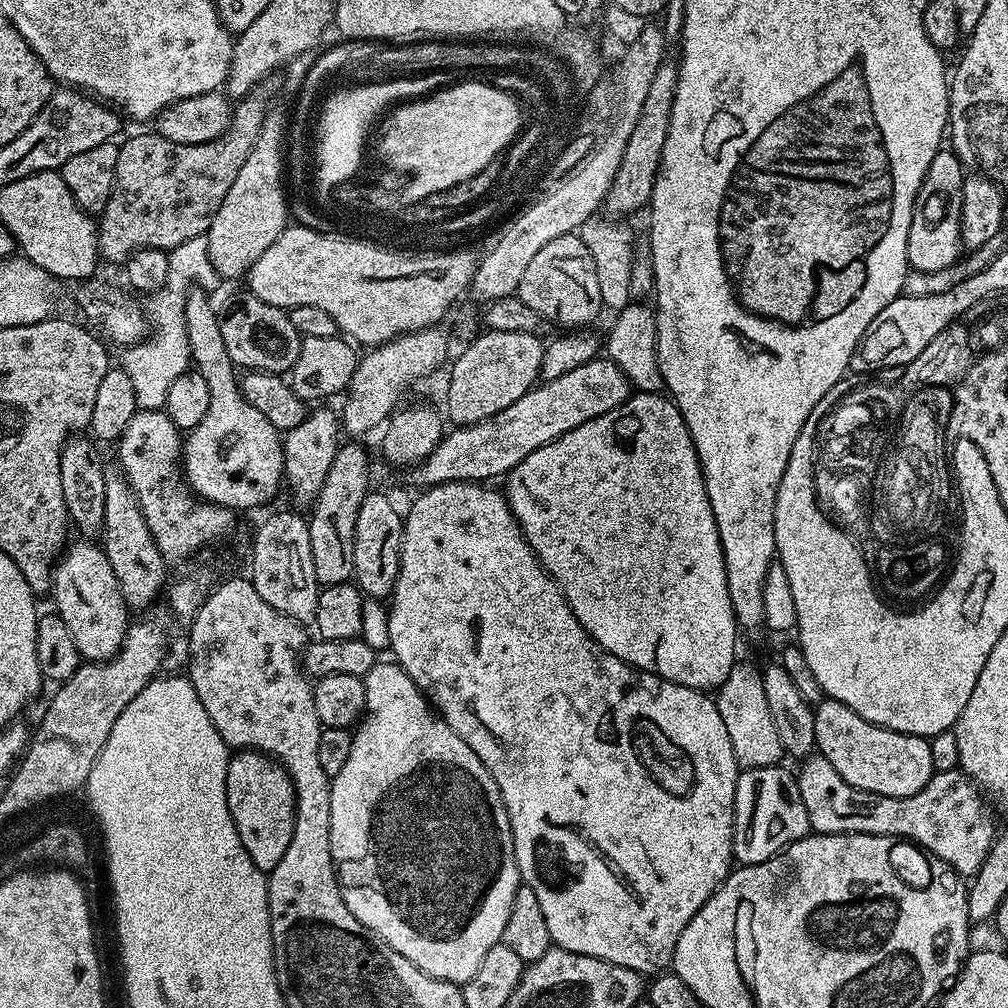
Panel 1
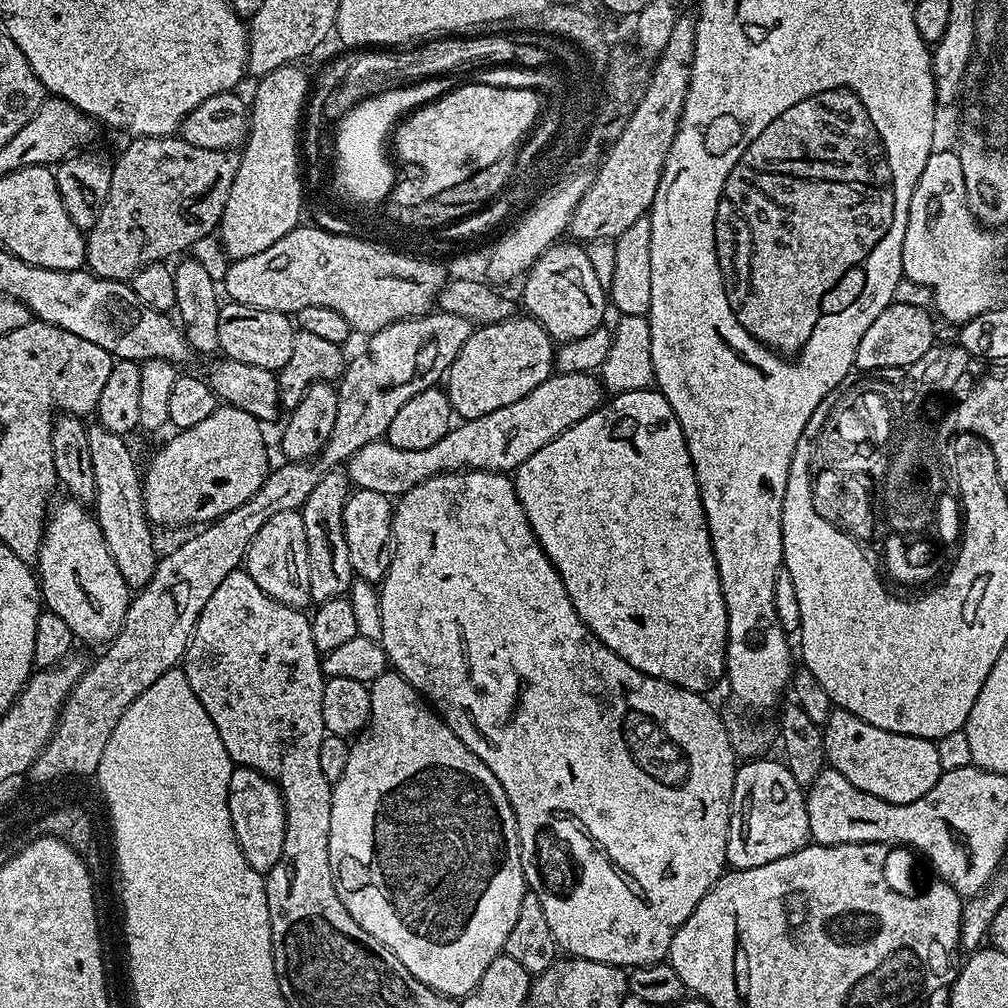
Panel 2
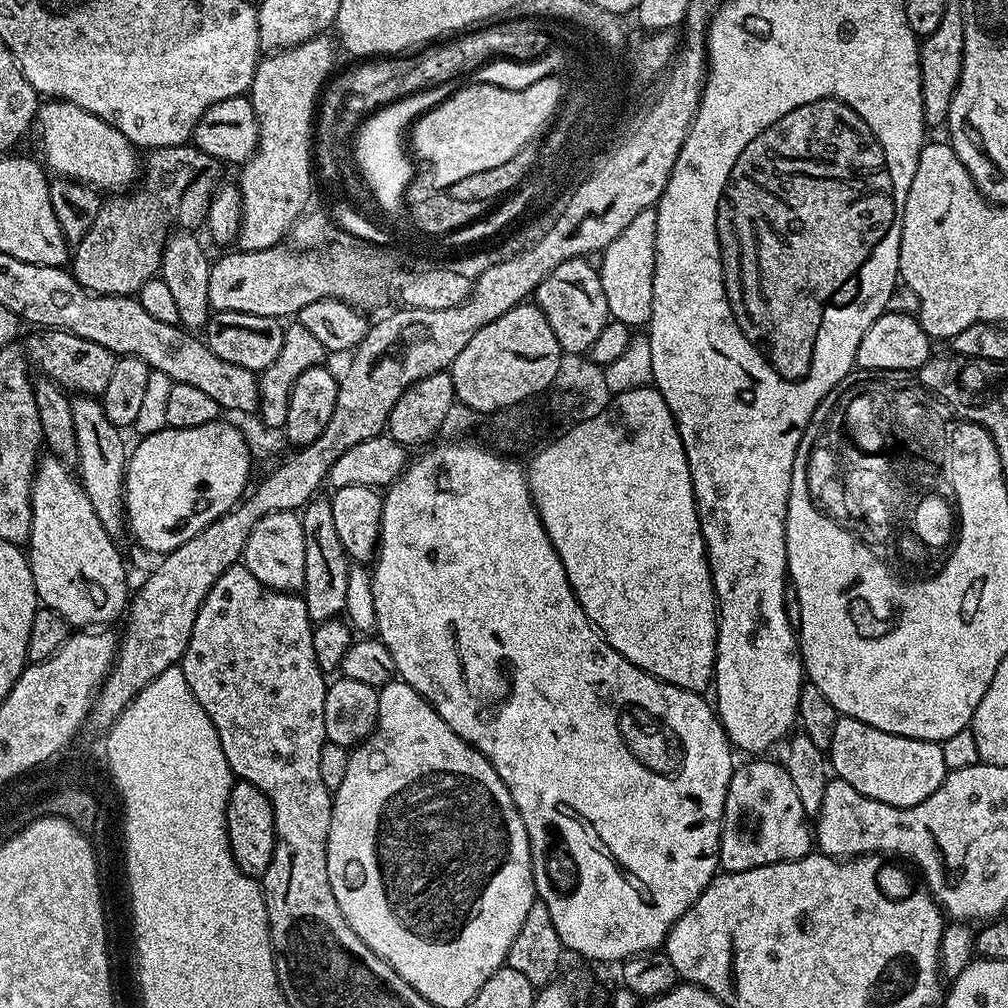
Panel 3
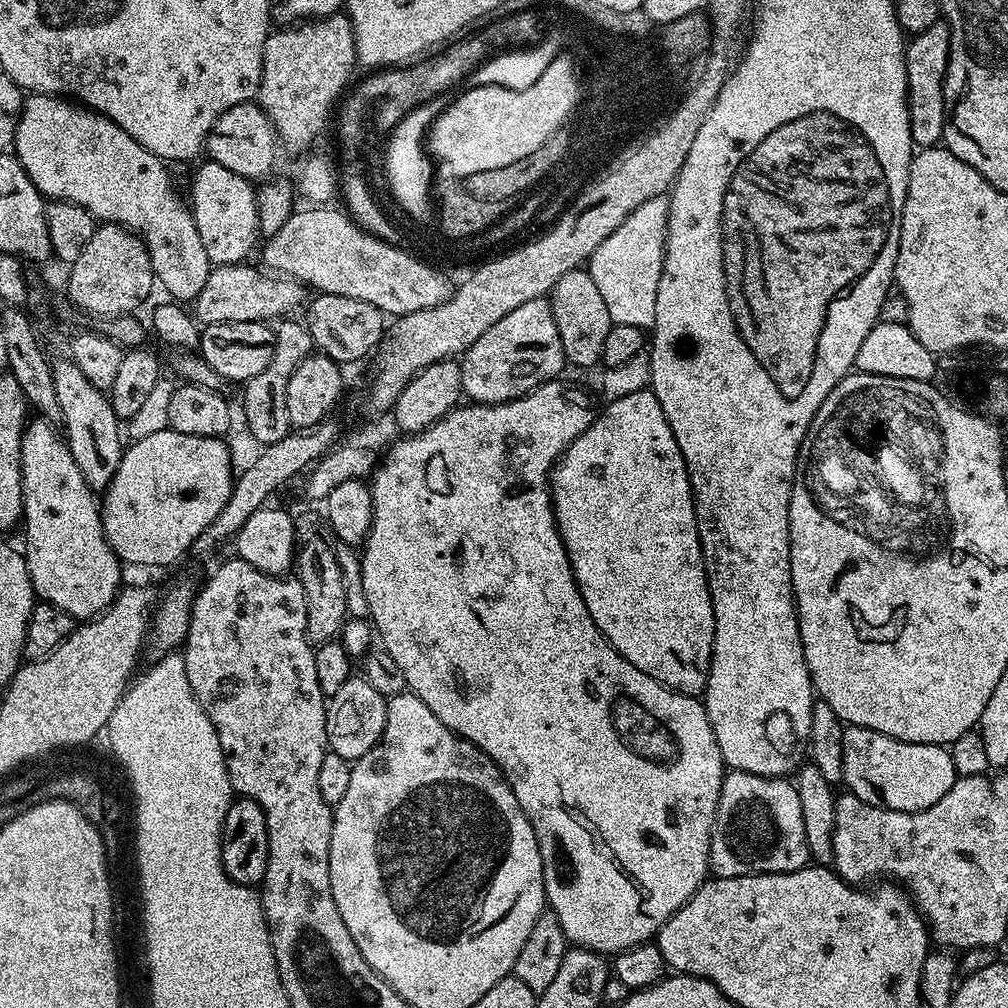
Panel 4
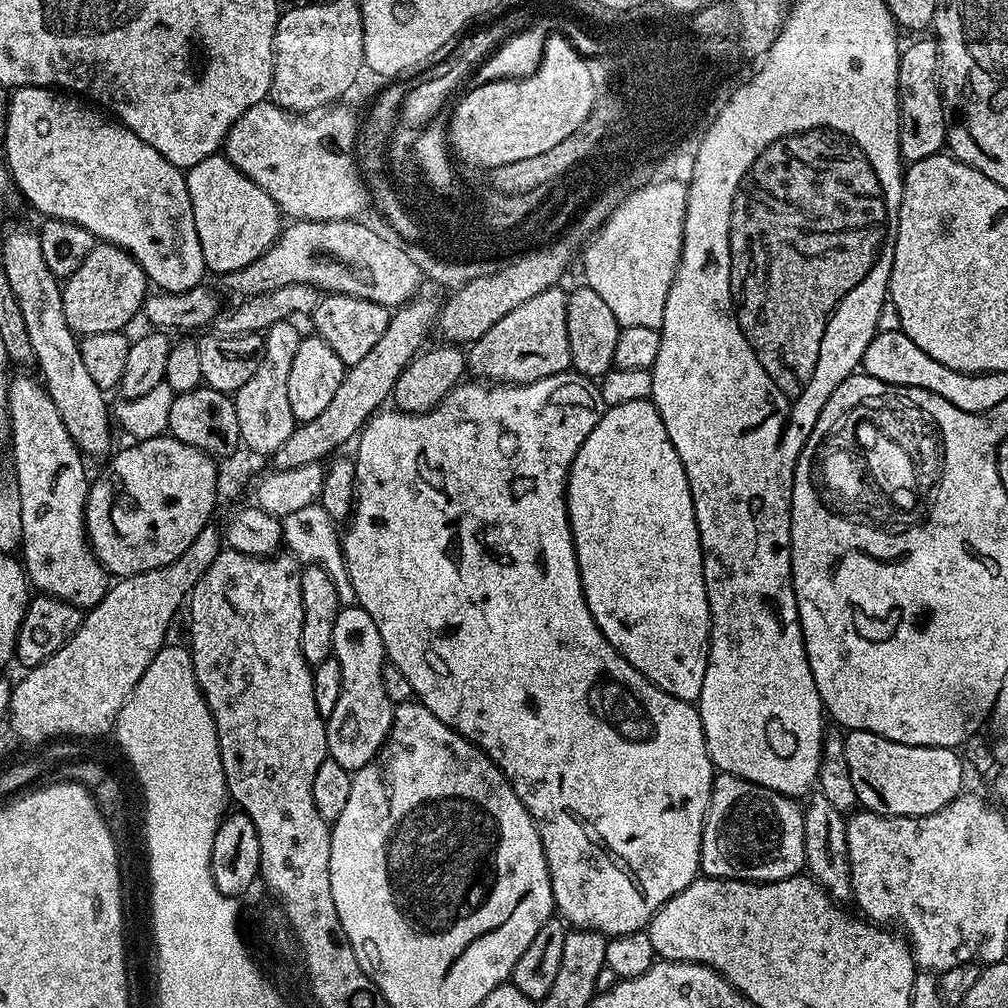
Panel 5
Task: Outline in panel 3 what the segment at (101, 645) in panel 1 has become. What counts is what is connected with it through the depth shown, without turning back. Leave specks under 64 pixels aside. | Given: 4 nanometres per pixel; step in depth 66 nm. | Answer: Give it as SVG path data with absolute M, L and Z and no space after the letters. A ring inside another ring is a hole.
M51 454L45 455L37 465L32 484L32 529L28 535L26 555L30 574L34 578L36 599L41 605L58 614L69 626L108 626L111 620L125 615L130 603L128 572L124 560L116 549L117 541L108 533L106 526L98 522L94 506L84 493L79 479L68 470L69 465Z

